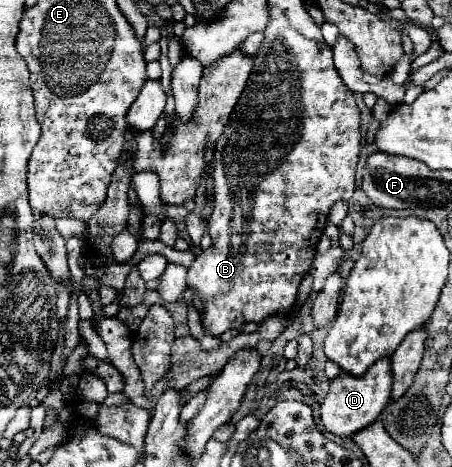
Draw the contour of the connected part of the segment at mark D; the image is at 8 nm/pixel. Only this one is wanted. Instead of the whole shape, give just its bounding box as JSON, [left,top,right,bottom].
[320,358,392,438]

